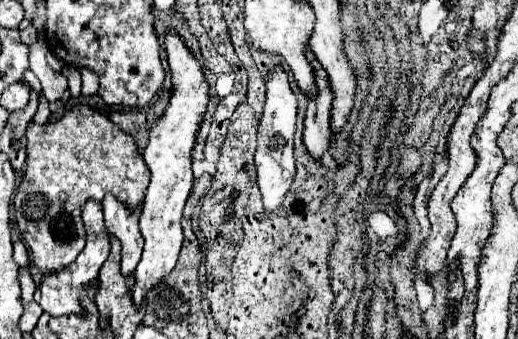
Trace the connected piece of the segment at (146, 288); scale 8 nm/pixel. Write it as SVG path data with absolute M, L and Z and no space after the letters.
M175 30L167 32L165 38L167 44L167 58L171 68L171 100L165 110L165 114L153 124L147 148L143 152L145 164L151 170L151 182L147 188L143 212L139 218L139 230L145 240L143 256L135 270L135 286L133 286L133 304L141 308L143 300L155 288L155 284L161 284L163 278L167 278L179 258L179 250L183 244L183 230L181 230L181 214L183 206L189 198L191 186L193 186L193 172L191 172L191 150L195 146L195 134L199 130L199 124L203 120L205 108L207 108L207 82L201 70L201 64L195 60L195 56L189 52L189 48L183 44L183 40L177 36Z

